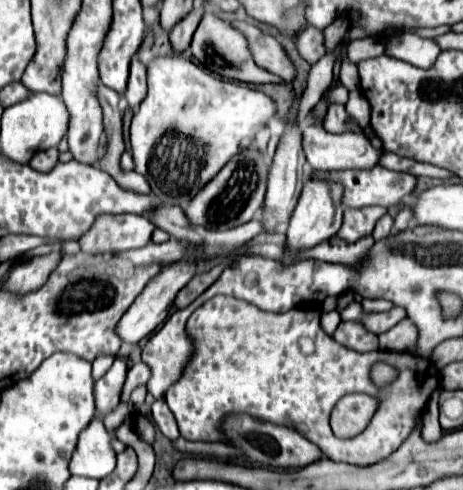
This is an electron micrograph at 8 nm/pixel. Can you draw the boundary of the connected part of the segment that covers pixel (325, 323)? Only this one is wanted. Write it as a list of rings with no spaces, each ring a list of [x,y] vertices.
[[[336,310],[322,314],[322,328],[324,328],[324,332],[326,332],[328,336],[332,336],[332,334],[336,332],[340,320],[342,320],[342,318],[340,318],[340,314],[338,314]]]

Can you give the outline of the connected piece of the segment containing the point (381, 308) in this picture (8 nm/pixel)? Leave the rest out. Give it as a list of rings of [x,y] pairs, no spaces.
[[[362,300],[362,306],[366,312],[388,312],[390,310],[388,300]]]

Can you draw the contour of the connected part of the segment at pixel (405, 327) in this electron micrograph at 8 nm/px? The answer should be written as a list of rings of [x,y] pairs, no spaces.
[[[404,318],[392,330],[380,334],[378,338],[380,338],[380,348],[384,352],[412,352],[416,346],[418,332],[416,326],[408,318]]]

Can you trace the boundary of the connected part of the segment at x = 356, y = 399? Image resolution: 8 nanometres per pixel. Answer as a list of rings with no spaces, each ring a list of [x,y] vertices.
[[[348,394],[332,410],[332,424],[366,424],[366,418],[374,416],[380,400],[374,396]]]

